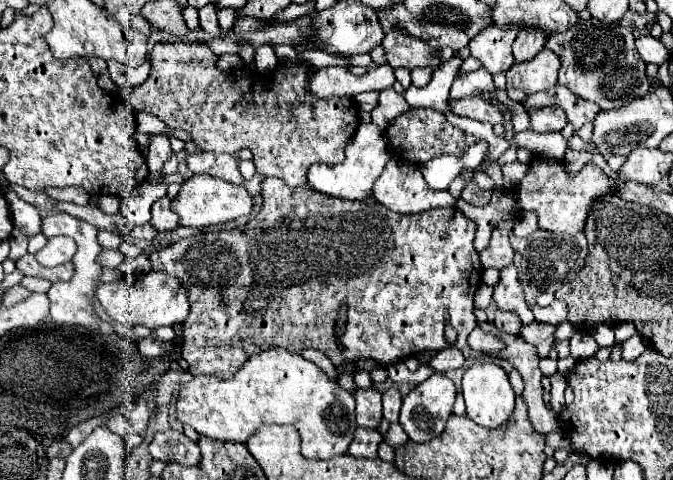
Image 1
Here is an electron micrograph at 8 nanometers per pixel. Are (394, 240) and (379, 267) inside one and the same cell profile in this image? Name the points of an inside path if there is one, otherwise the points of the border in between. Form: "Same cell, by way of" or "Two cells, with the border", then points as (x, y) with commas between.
Same cell, by way of (381, 252)

